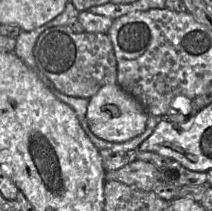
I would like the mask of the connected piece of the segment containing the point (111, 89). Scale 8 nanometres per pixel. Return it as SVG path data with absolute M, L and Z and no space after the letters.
M117 83L103 86L89 98L86 112L87 124L92 133L102 140L115 143L126 142L142 134L148 115L141 103Z

